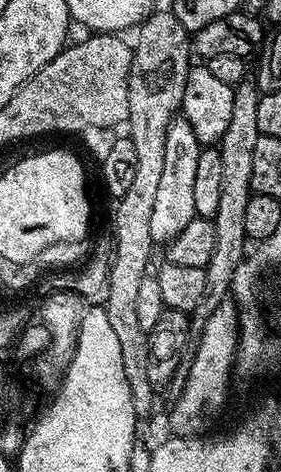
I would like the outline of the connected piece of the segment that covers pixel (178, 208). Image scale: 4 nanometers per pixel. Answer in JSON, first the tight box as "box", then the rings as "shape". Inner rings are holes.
{"box":[150,116,202,244],"shape":[[[183,116],[172,119],[166,128],[166,149],[162,159],[162,176],[159,177],[158,196],[154,199],[154,209],[150,211],[150,236],[153,243],[167,244],[172,241],[190,220],[197,217],[194,208],[194,171],[198,168],[198,156],[202,143]]]}

